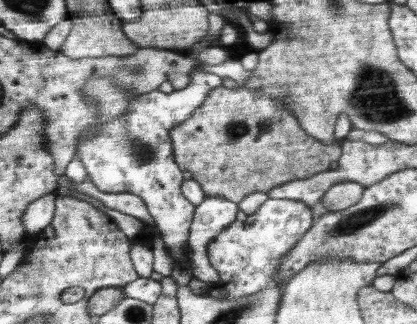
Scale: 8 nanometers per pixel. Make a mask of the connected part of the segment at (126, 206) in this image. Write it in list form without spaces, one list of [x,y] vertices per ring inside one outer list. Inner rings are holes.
[[[62,174],[58,179],[57,188],[60,187],[69,187],[74,189],[74,191],[88,194],[97,198],[102,202],[102,204],[104,204],[104,206],[108,206],[108,208],[112,208],[112,210],[118,210],[118,212],[128,214],[128,216],[134,216],[134,218],[138,218],[138,220],[141,220],[145,224],[155,224],[154,219],[150,216],[150,213],[147,211],[146,205],[142,202],[142,199],[134,193],[102,192],[92,184],[90,176],[86,176],[84,182],[73,182],[68,178],[68,176]]]

